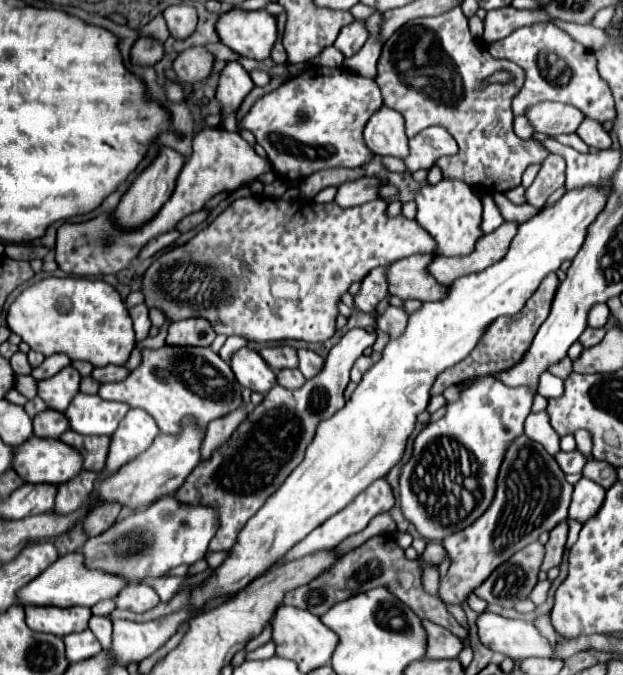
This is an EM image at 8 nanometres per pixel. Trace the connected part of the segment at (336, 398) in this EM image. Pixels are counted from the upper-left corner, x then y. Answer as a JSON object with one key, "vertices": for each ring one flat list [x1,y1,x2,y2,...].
{"vertices":[[353,328,329,350,323,370,307,380,301,388,287,390,275,384,265,394,263,402,257,404,255,410,249,412,247,418,237,426,231,438,221,444,211,458,203,460,175,492,179,502,211,506,219,514,219,528,209,542,211,552,233,548,247,520,303,460,305,448,313,440,317,424,343,408,343,392,349,384,349,370,355,364,355,358,361,356,365,348,373,346,375,338,375,332]]}

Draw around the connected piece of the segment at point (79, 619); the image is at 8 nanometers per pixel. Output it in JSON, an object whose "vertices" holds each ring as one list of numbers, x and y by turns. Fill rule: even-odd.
{"vertices":[[27,606,25,614,27,614,27,624,31,630,49,632,55,636,83,632,91,618,91,610,85,606,71,606,71,608]]}

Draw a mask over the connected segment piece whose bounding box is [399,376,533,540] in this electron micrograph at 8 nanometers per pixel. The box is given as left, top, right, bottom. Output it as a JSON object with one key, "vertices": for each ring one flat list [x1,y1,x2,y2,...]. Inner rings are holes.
{"vertices":[[481,378,473,386,463,388,455,402,447,402,447,414,429,424,413,442,409,462,399,476,399,504,403,516,415,524,419,534,427,540,443,540,445,536,473,524,485,508,489,508,495,494,495,480,503,462,505,450,515,436,523,434,523,422,531,412,533,392,525,386,509,388,495,378]]}

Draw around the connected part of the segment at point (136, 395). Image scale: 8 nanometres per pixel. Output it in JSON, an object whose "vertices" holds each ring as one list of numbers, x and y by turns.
{"vertices":[[163,344,157,350,143,348,141,350,141,364,139,364,139,368,135,368,121,382,101,384,99,396,103,400,117,400,117,402,129,404,131,408,147,410,155,418,159,430,165,432,165,434,177,434,179,428,181,428,181,418,185,414,191,414,191,416,199,418,201,424,209,424,209,420,225,416,227,412,235,410,243,402,241,400,241,386,239,386,239,382,235,380,229,364,217,352,213,352,209,346,201,348,201,346,169,346,169,344]]}

